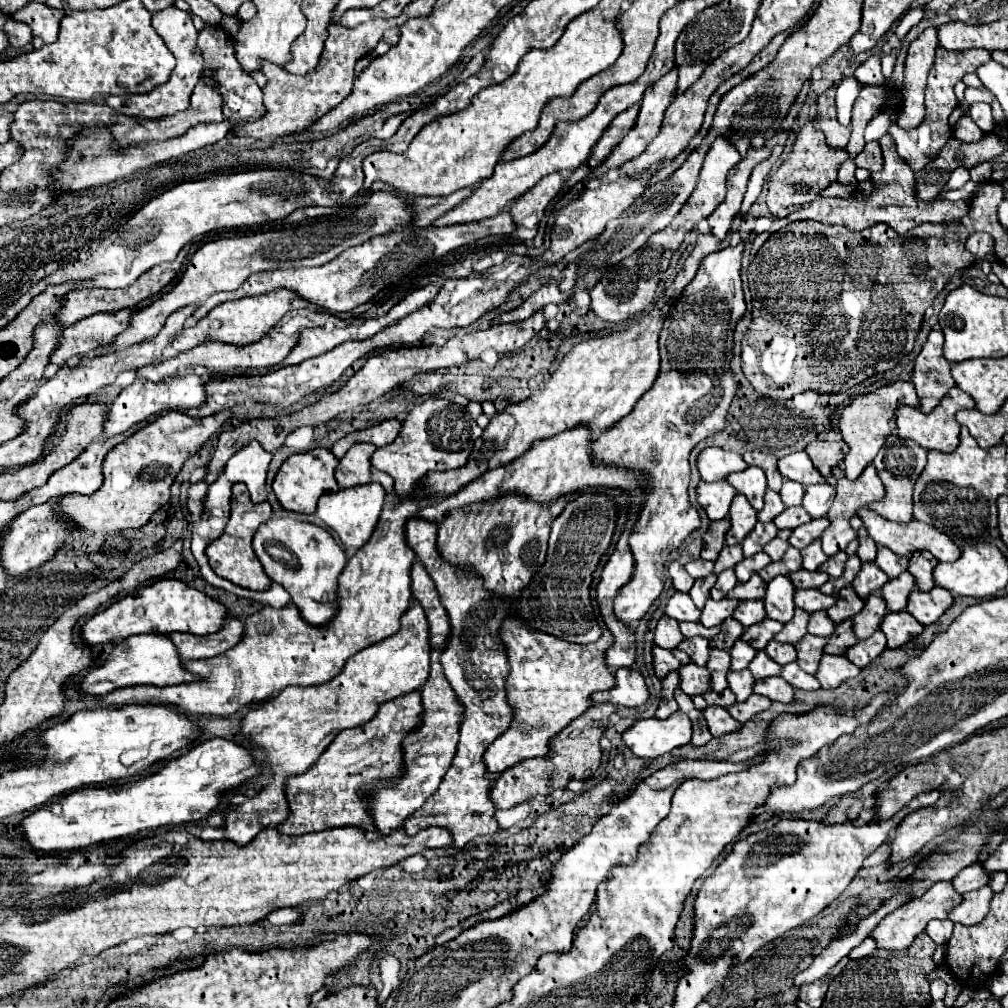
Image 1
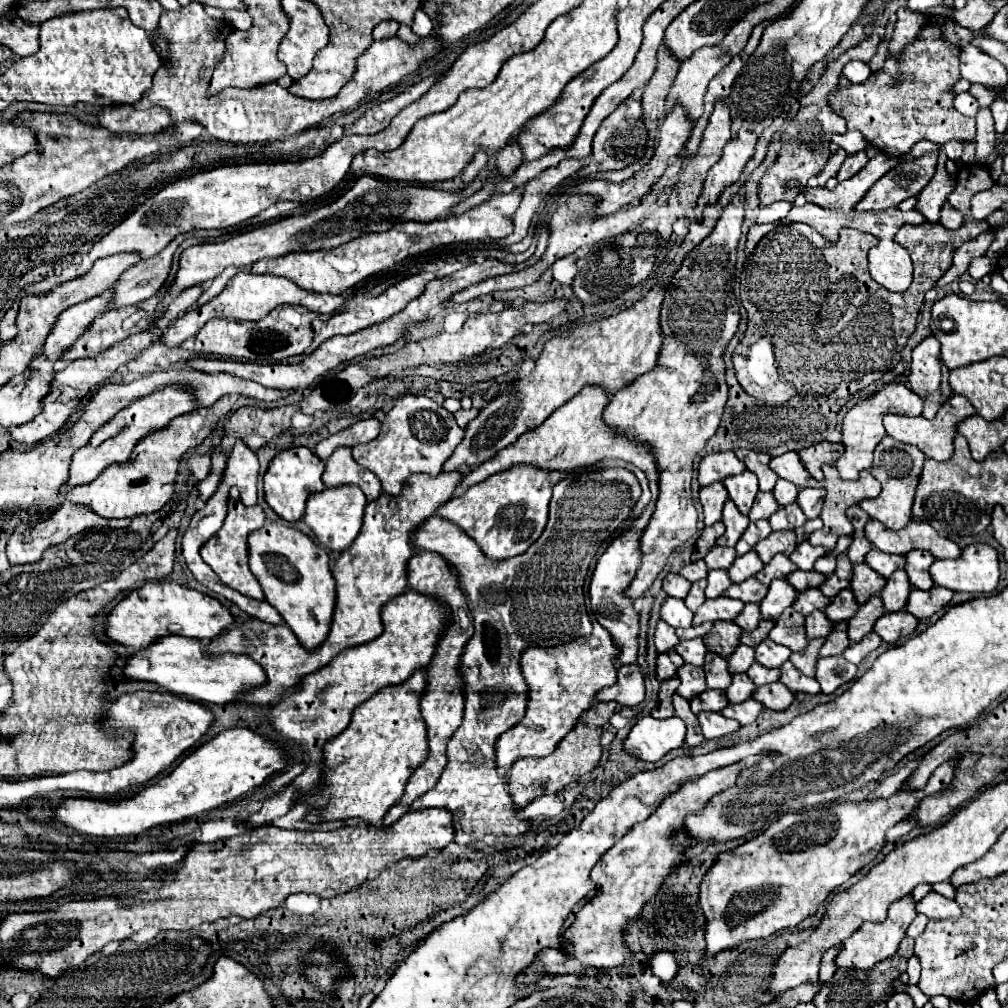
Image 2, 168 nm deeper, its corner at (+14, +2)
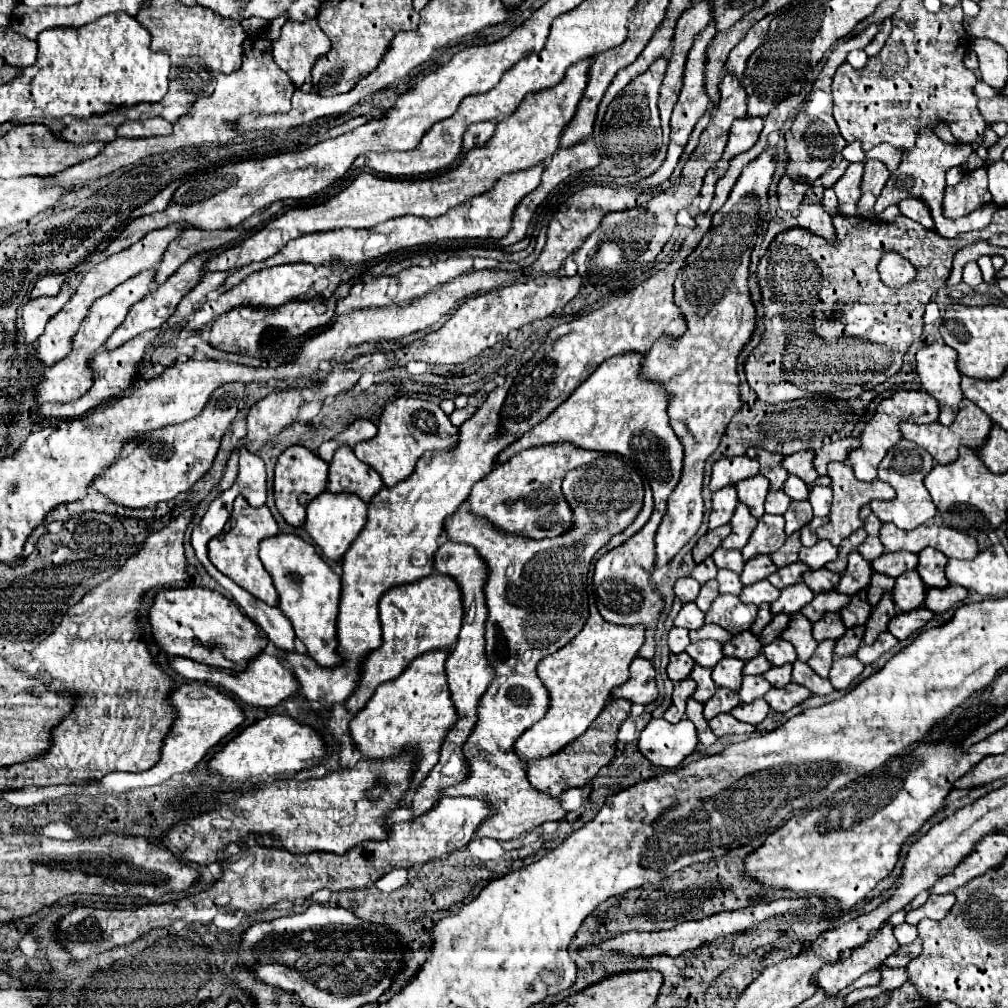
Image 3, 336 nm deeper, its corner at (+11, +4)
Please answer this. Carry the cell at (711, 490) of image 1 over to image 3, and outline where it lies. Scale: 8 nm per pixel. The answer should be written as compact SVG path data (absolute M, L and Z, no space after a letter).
M723 487L713 493L713 511L709 515L709 529L721 527L731 521L737 509L737 491L735 487Z

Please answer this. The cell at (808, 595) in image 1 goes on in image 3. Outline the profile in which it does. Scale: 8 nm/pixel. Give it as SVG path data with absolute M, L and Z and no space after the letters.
M837 591L819 593L819 595L815 595L815 599L813 599L809 605L805 605L805 607L801 609L801 613L803 613L811 623L815 623L815 621L819 621L825 613L837 613L837 611L841 611L849 601L851 601L851 597L841 595L841 593L837 593Z

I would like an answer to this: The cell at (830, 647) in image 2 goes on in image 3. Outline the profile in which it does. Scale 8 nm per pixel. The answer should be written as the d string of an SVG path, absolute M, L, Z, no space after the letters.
M863 627L847 629L847 633L835 645L835 655L841 655L841 657L843 655L855 655L861 641L863 641Z

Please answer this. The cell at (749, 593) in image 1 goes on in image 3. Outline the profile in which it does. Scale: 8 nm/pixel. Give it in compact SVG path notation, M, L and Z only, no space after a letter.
M757 581L755 585L743 587L741 601L743 601L743 603L761 605L761 603L773 603L775 599L779 599L779 595L781 595L781 591L775 589L769 581Z

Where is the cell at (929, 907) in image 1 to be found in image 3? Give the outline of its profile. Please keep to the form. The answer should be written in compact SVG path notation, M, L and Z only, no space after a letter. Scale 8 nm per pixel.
M883 925L879 935L869 943L857 947L851 957L837 961L835 965L825 965L815 975L815 987L821 987L827 997L835 997L863 973L877 969L889 955L899 949L893 935L893 925Z

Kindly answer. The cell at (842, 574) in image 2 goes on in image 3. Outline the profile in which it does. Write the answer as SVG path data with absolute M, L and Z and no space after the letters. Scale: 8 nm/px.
M851 551L849 565L847 565L845 573L841 575L841 581L839 581L839 585L837 585L835 591L843 593L843 595L855 595L861 589L869 587L871 573L873 573L871 563L867 559L863 559L859 551Z

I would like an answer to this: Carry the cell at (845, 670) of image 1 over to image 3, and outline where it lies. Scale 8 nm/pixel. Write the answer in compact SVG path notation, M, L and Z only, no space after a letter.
M839 657L833 661L833 667L831 667L831 673L829 673L829 679L833 683L835 689L843 691L851 685L851 681L861 675L865 669L865 665L857 659L857 657Z

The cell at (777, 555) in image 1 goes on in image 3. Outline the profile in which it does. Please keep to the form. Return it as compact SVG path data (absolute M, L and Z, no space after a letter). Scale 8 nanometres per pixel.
M793 533L787 537L785 545L781 549L777 549L775 553L771 553L771 559L777 567L785 567L791 565L795 561L799 561L799 549L801 549L801 541L799 541L799 533Z

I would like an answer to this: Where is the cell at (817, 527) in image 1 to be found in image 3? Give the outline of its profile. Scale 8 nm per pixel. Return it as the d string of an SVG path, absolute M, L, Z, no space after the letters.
M815 517L811 523L807 523L803 529L801 529L801 543L803 545L815 545L819 539L817 539L817 535L815 535L815 529L819 527L819 525L825 525L827 523L827 519L819 519L819 517Z

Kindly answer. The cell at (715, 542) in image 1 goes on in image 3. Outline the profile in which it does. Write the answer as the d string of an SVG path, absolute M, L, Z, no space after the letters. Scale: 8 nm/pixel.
M721 525L721 527L717 527L717 529L707 531L707 533L697 541L697 545L693 547L693 559L695 559L695 563L705 561L705 559L721 545L721 541L723 541L729 533L731 533L731 525Z

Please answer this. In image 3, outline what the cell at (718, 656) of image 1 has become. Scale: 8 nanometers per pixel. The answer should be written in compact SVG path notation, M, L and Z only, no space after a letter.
M731 657L721 659L713 667L713 681L719 687L727 687L727 689L739 691L741 689L741 681L743 681L743 665L745 665L745 661L739 661L739 659L731 659Z

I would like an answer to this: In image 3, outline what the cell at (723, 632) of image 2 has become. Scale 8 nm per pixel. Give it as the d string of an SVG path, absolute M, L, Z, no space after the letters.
M743 631L739 635L733 635L733 639L727 645L723 645L725 657L737 657L743 661L757 657L761 653L761 649L763 649L763 645L761 645L759 637L753 635L751 631Z

